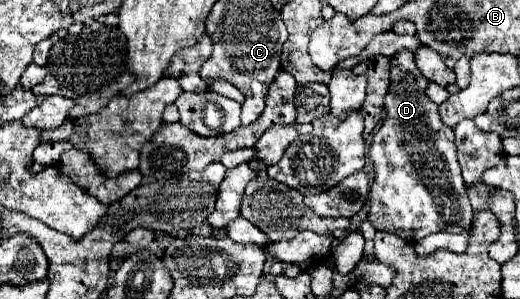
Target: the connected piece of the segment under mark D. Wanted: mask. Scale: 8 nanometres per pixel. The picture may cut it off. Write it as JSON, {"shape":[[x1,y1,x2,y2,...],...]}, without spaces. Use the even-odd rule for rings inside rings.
{"shape":[[408,49,398,51,390,57,390,89,386,93,386,119,378,127,368,147,368,157,374,165,374,179,370,187,370,213,368,219,378,231,388,231,414,243,430,233,450,231,462,233,472,225,472,207,466,193,466,185,460,175,460,165,456,159,456,145,452,141,454,131,440,121,438,105,426,95,430,81,422,77,414,63,414,55]]}

